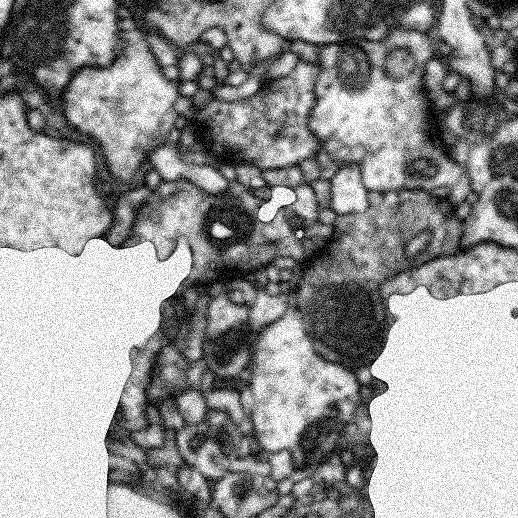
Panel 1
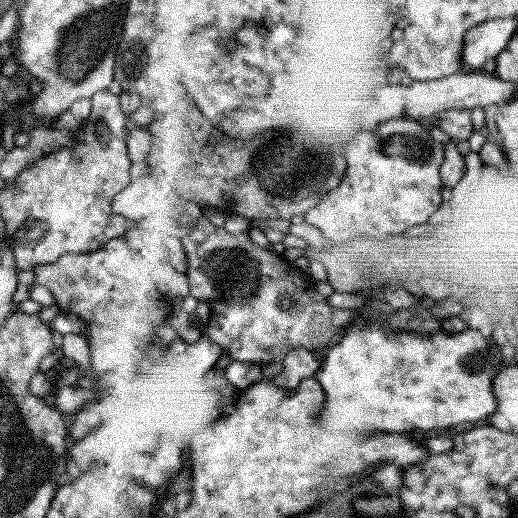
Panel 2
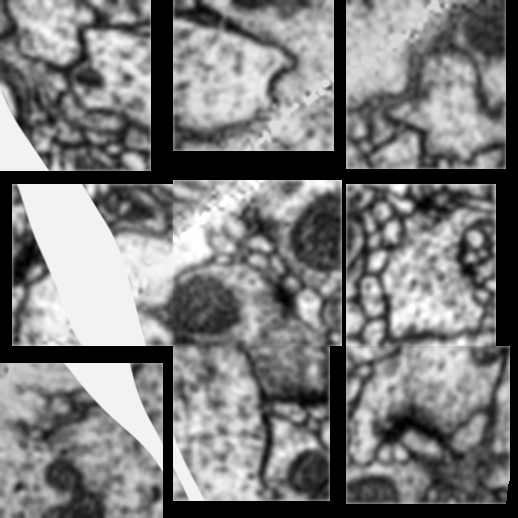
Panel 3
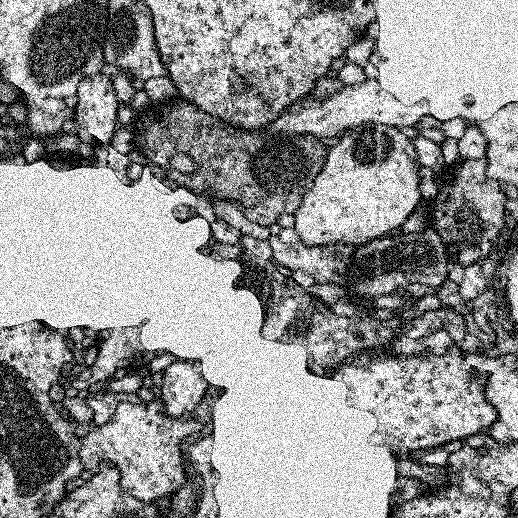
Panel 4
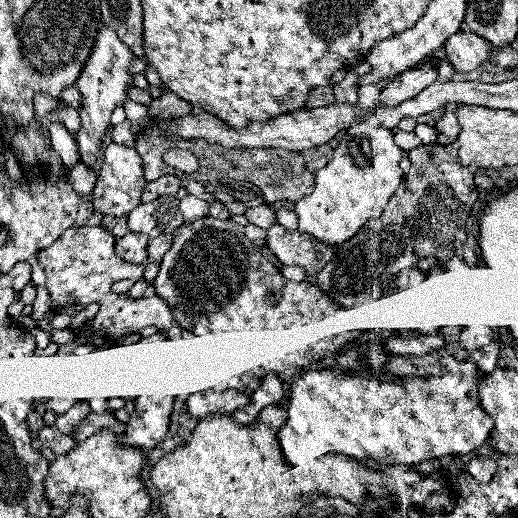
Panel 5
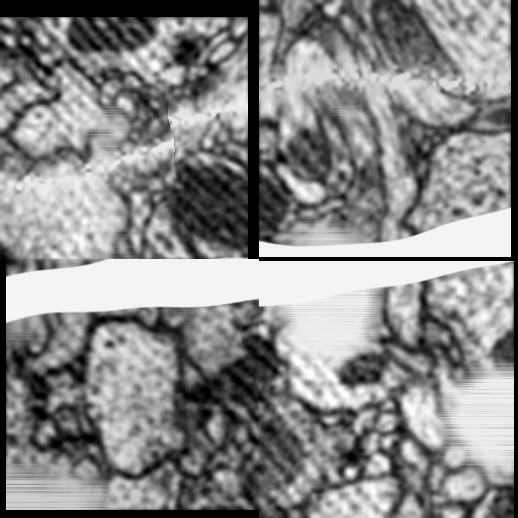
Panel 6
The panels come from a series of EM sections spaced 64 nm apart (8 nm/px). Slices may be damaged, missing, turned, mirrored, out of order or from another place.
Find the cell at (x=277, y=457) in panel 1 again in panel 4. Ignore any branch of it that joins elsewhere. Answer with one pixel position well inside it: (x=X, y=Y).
(x=429, y=153)

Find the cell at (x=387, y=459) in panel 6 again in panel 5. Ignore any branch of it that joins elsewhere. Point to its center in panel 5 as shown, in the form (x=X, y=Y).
(x=446, y=122)

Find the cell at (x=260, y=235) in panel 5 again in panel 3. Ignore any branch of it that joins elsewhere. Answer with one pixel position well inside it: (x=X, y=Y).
(x=258, y=241)

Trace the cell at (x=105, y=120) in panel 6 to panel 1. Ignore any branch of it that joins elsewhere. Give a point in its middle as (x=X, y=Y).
(x=124, y=107)

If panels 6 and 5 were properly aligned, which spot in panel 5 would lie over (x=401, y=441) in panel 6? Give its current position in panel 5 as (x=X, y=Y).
(x=421, y=107)

